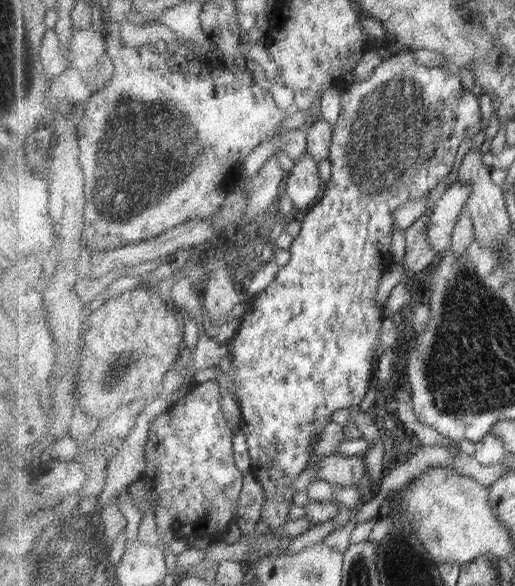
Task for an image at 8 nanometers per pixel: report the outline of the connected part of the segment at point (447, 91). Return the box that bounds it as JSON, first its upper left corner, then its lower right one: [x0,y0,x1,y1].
[228,51,483,531]

